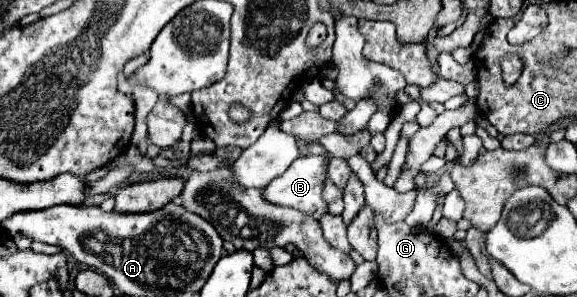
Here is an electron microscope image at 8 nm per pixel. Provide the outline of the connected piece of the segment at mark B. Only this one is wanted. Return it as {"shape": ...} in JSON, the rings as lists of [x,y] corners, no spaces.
{"shape":[[[303,156],[297,158],[279,178],[275,178],[273,182],[269,182],[263,188],[263,198],[271,204],[277,206],[289,206],[295,210],[301,210],[303,214],[309,214],[313,218],[321,218],[327,212],[327,204],[321,198],[321,188],[323,188],[323,180],[325,180],[325,158],[323,156]]]}

